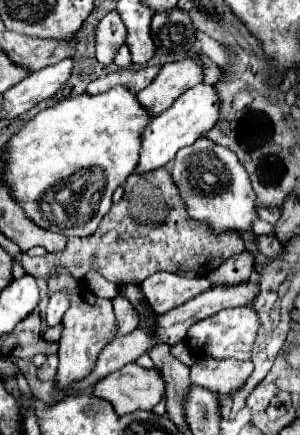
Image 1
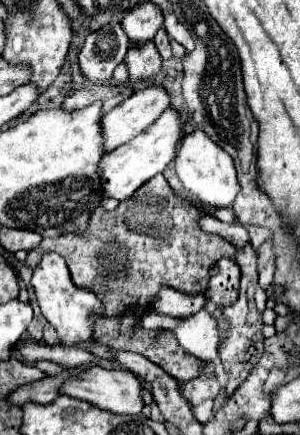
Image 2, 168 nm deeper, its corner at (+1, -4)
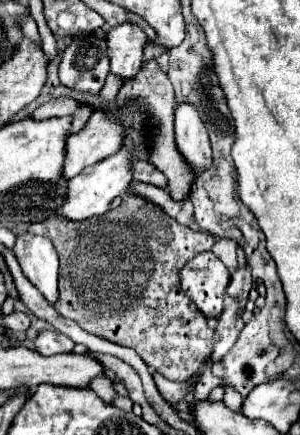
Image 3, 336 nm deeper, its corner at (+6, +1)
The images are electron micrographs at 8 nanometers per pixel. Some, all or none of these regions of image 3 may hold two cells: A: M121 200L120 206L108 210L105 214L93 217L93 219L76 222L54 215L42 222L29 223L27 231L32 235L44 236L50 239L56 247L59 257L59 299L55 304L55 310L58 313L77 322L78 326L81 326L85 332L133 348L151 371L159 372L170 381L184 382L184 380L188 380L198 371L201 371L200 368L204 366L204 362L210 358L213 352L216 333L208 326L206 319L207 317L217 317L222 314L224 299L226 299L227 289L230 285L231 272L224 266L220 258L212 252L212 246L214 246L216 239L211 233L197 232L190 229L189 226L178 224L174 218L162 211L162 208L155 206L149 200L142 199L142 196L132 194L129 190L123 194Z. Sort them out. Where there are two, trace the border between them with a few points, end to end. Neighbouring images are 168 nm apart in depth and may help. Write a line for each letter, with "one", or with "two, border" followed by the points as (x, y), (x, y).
A: two, border (211, 251), (198, 253), (178, 273), (182, 290), (197, 309), (207, 316)

